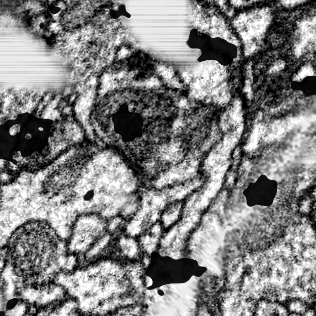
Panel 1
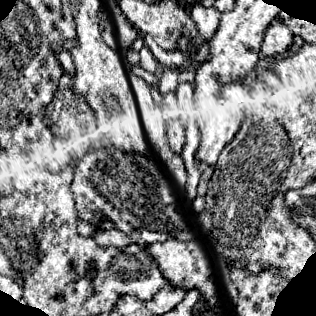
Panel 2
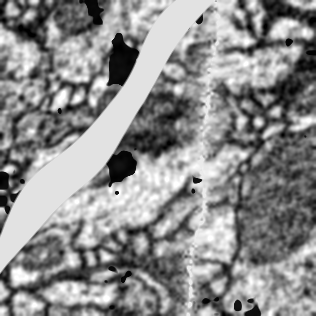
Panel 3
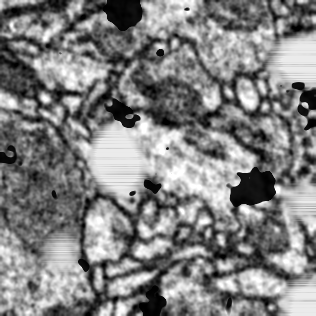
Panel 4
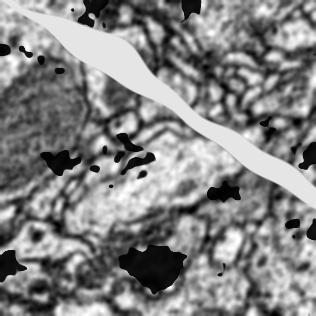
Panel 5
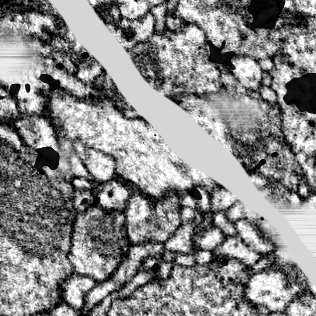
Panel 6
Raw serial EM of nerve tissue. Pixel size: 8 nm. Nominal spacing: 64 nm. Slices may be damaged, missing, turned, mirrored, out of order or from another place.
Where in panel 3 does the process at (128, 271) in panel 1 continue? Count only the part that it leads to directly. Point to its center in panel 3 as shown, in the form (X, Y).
(66, 292)

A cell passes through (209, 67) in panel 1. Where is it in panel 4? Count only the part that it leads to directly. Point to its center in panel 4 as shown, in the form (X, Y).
(59, 71)

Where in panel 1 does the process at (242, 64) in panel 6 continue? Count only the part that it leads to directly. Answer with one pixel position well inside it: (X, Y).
(50, 114)

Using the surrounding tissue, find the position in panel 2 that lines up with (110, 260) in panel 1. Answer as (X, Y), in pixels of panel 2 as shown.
(164, 54)

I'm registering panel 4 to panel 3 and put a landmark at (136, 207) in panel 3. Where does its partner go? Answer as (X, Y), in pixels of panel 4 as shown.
(193, 186)

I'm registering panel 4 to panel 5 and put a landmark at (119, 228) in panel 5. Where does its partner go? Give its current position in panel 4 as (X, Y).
(137, 100)

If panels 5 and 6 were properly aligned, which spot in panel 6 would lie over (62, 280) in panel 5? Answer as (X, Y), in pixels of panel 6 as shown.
(66, 43)

